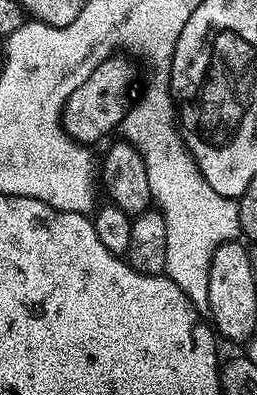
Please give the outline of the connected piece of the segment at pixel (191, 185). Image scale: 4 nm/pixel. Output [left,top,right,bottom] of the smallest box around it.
[121,60,240,314]

